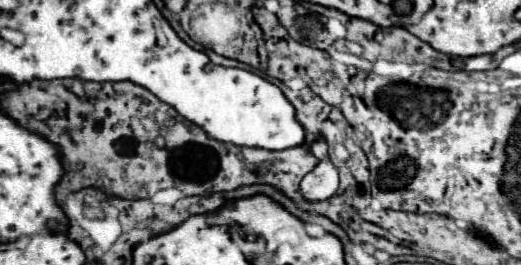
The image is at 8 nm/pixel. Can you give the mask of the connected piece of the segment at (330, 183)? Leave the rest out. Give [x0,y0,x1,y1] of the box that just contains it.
[301,169,339,201]

